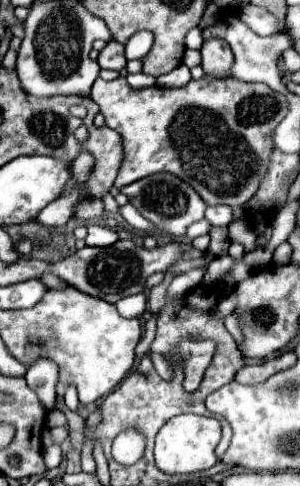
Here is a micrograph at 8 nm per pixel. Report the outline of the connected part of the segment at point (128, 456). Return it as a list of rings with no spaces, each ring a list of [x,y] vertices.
[[[137,430],[121,432],[113,442],[113,458],[121,464],[135,464],[143,456],[143,436]]]

